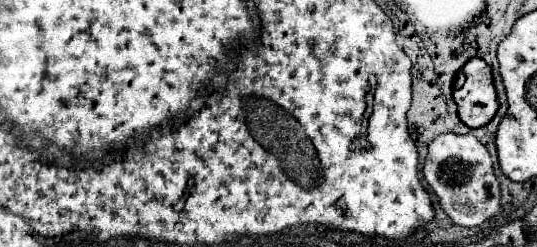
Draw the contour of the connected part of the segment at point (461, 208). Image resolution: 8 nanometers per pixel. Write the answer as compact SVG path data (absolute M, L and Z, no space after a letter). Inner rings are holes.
M439 134L435 140L429 142L427 150L429 152L425 158L423 176L425 176L427 184L431 186L431 190L435 192L435 196L439 198L439 206L455 224L469 226L469 228L479 226L499 210L501 192L499 192L499 182L493 174L493 162L491 162L487 148L475 136L471 136L471 134Z

